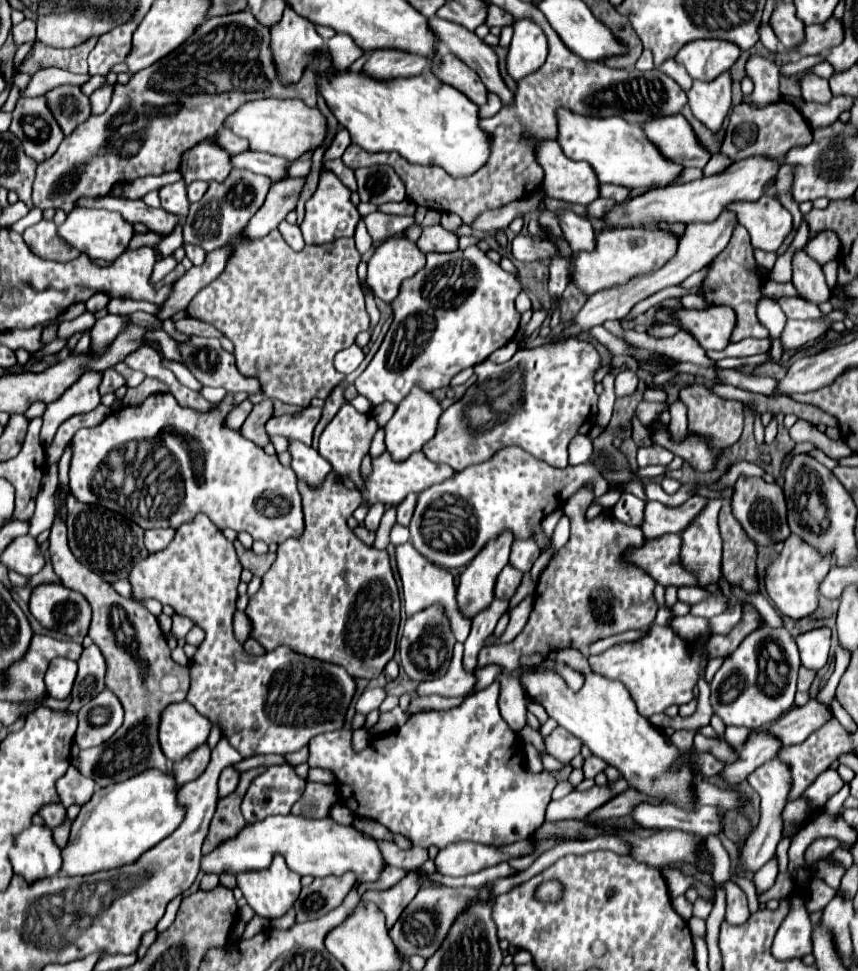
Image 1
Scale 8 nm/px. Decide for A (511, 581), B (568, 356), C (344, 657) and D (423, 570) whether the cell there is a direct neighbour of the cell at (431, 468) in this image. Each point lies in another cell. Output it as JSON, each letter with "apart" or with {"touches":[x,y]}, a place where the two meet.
{"A":"apart","B":{"touches":[437,462]},"C":{"touches":[360,495]},"D":"apart"}

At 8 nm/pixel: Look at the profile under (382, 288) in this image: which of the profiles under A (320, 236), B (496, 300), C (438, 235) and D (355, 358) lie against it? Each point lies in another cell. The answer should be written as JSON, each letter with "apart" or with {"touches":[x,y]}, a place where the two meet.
{"A":"apart","B":{"touches":[410,279]},"C":{"touches":[420,249]},"D":"apart"}

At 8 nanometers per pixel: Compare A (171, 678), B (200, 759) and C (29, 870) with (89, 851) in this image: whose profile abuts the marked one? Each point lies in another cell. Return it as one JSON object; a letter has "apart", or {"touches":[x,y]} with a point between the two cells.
{"A":{"touches":[135,774]},"B":{"touches":[174,777]},"C":{"touches":[62,861]}}

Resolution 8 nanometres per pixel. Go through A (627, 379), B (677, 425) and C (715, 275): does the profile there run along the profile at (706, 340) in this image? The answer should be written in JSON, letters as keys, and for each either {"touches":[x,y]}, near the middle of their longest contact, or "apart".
{"A":"apart","B":"apart","C":{"touches":[734,314]}}

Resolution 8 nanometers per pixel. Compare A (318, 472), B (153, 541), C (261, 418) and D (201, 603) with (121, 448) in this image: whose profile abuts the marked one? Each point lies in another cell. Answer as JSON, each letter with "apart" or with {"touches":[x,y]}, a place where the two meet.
{"A":{"touches":[294,472]},"B":{"touches":[160,527]},"C":{"touches":[250,440]},"D":{"touches":[208,518]}}

